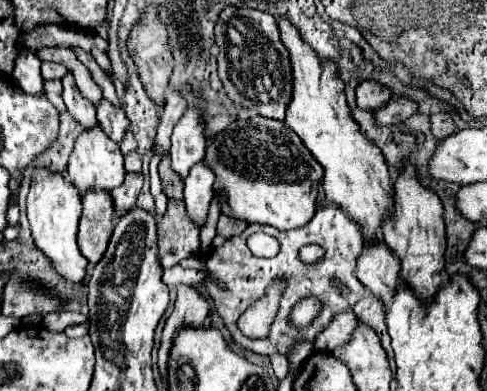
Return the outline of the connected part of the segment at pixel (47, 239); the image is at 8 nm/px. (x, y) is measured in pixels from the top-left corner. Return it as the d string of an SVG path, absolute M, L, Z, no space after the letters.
M35 171L31 191L27 197L27 219L35 247L51 261L53 269L69 283L83 283L87 277L87 259L77 251L77 223L81 215L81 195L67 181L65 175L53 175L49 171Z

